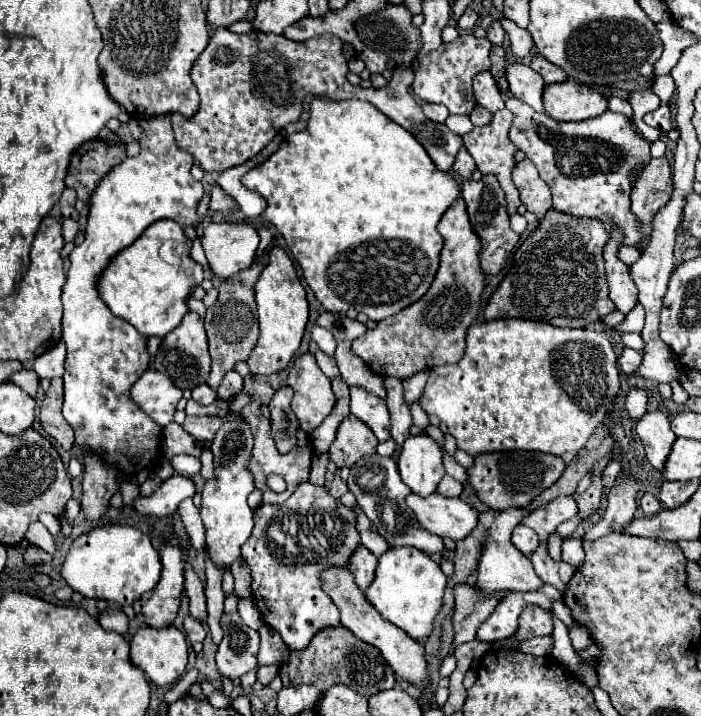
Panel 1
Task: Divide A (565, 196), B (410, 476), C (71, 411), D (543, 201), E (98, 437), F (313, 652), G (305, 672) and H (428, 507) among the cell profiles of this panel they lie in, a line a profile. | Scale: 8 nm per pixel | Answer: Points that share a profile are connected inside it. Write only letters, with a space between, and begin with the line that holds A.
A
B
C E
D
F G
H

